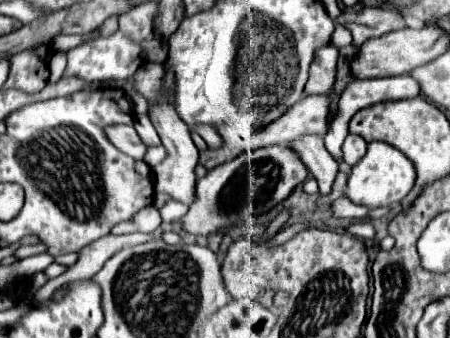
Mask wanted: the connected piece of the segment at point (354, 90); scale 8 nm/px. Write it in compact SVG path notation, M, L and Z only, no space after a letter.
M404 74L404 76L392 76L392 78L352 80L352 82L344 88L344 92L342 92L342 96L340 96L340 100L338 100L338 108L336 108L336 112L334 112L332 118L330 118L330 130L328 130L328 134L324 136L326 150L328 150L336 160L340 160L340 156L342 156L342 142L344 142L344 138L348 136L348 122L350 122L350 118L352 118L354 112L358 112L358 110L362 110L362 108L368 108L368 106L372 106L372 104L378 104L378 102L414 98L414 96L418 96L418 94L420 94L418 82L414 82L414 78L410 78L410 76L406 76L406 74Z

